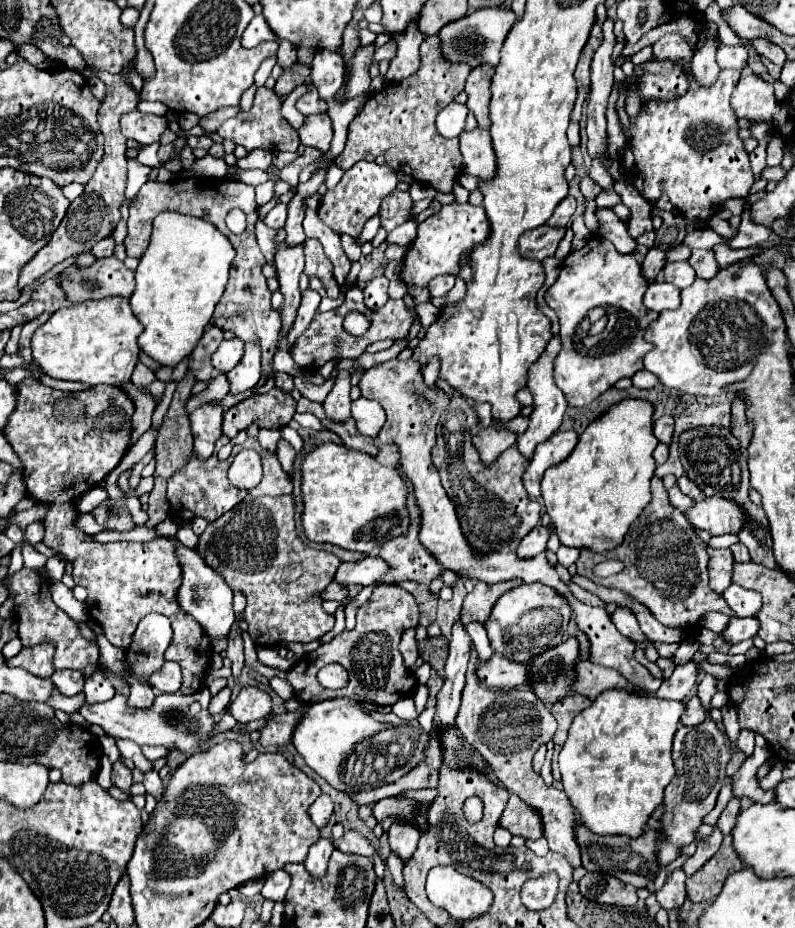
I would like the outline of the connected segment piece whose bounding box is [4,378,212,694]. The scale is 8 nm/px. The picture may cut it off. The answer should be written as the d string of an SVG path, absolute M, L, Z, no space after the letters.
M26 378L18 384L18 404L4 428L4 436L24 462L22 476L28 496L50 504L50 512L44 518L44 544L74 564L74 582L88 590L86 608L104 628L106 638L118 648L128 648L138 622L146 614L158 612L168 616L174 638L166 652L166 660L176 660L182 666L184 682L180 692L194 694L200 690L204 672L210 666L212 646L200 624L176 604L176 588L180 588L182 580L180 560L176 560L176 550L172 548L176 538L94 544L88 534L74 528L74 518L78 514L74 508L76 498L96 486L98 480L106 478L126 454L132 434L132 412L132 400L128 400L118 386L60 392L44 386L36 378Z

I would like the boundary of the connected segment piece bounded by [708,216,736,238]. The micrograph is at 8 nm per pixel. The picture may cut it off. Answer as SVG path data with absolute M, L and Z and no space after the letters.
M712 216L712 218L708 220L708 226L710 226L714 232L718 232L720 236L726 236L726 238L730 238L730 236L734 236L734 234L736 234L736 230L734 230L734 228L730 228L730 226L728 226L728 222L726 222L726 220L722 220L720 216Z

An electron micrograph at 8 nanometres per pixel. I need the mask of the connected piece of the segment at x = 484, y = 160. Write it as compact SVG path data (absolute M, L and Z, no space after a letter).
M472 130L460 134L460 152L464 156L462 172L478 180L492 180L496 176L496 154L488 130Z

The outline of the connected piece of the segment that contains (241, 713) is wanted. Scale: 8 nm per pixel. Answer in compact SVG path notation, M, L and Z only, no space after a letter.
M246 686L240 690L236 700L228 706L232 716L238 722L252 722L258 718L264 718L272 708L270 708L270 696L254 686Z

